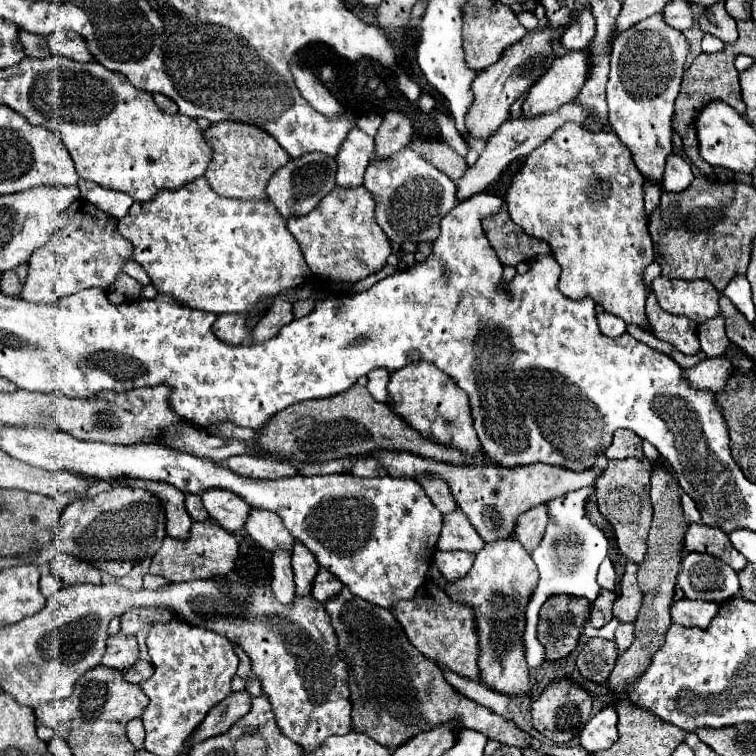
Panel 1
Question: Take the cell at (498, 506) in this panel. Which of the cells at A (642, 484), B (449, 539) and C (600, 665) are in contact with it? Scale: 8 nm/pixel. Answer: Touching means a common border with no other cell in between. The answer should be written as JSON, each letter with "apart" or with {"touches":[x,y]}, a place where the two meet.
{"A":{"touches":[601,473]},"B":{"touches":[471,524]},"C":"apart"}

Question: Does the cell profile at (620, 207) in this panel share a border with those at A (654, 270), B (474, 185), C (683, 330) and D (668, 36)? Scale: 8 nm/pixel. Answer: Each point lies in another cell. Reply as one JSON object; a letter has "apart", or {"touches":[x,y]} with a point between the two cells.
{"A":{"touches":[642,277]},"B":{"touches":[552,134]},"C":{"touches":[646,314]},"D":{"touches":[628,151]}}

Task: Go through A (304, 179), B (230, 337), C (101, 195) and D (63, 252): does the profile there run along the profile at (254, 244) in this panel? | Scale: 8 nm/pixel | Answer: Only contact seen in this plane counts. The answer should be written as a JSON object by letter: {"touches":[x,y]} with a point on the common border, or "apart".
{"A":{"touches":[276,210]},"B":{"touches":[231,312]},"C":{"touches":[127,211]},"D":{"touches":[124,238]}}

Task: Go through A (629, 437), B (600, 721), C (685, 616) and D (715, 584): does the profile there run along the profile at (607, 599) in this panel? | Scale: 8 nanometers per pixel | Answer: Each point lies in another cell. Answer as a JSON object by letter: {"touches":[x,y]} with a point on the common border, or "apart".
{"A":"apart","B":"apart","C":"apart","D":"apart"}

